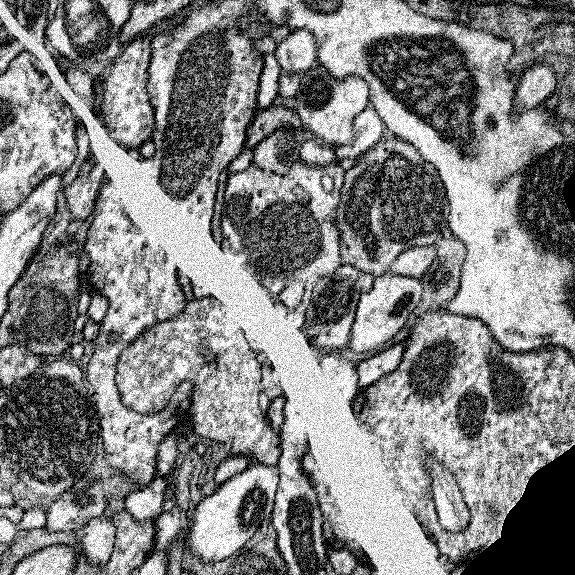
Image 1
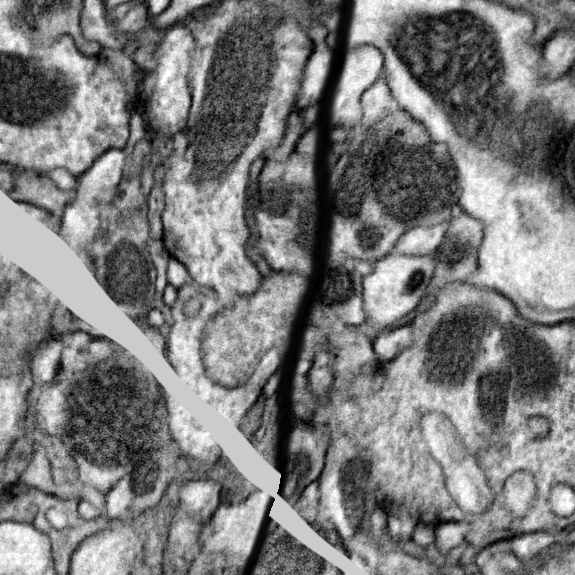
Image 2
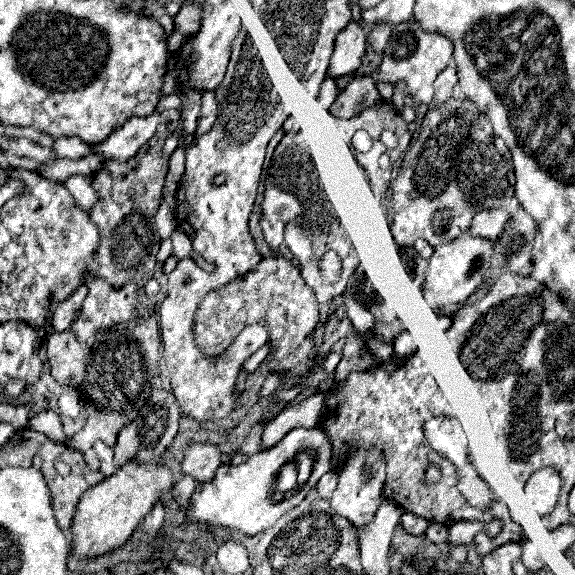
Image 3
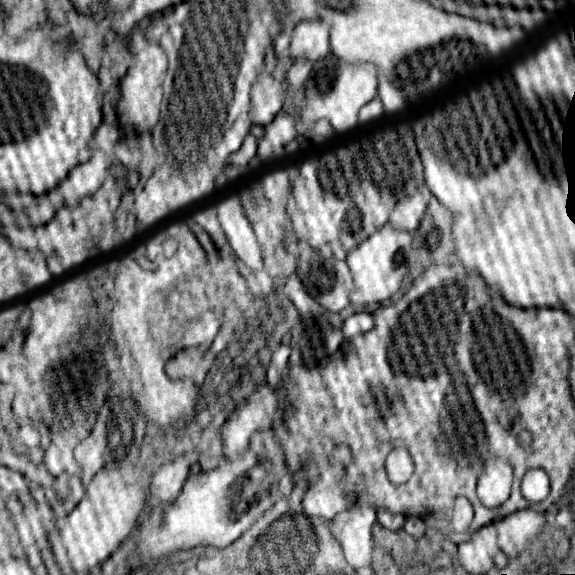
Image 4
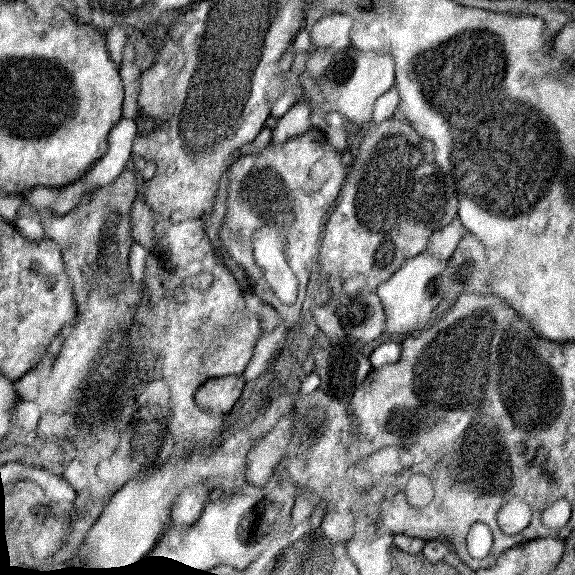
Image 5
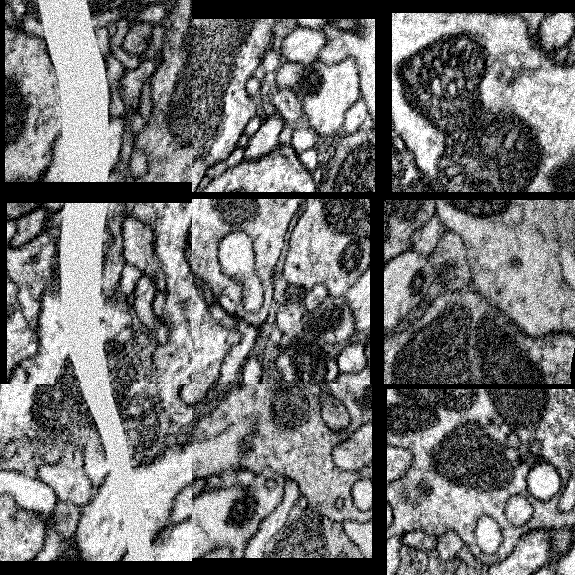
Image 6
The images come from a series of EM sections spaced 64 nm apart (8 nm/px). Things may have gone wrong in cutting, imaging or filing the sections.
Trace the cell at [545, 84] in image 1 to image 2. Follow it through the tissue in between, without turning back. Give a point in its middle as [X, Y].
[561, 53]

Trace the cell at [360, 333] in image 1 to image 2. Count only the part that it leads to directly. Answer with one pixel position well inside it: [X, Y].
[392, 292]

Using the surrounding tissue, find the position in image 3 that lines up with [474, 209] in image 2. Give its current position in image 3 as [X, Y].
[529, 204]

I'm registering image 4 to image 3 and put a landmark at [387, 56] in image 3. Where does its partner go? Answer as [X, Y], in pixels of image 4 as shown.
[306, 96]

